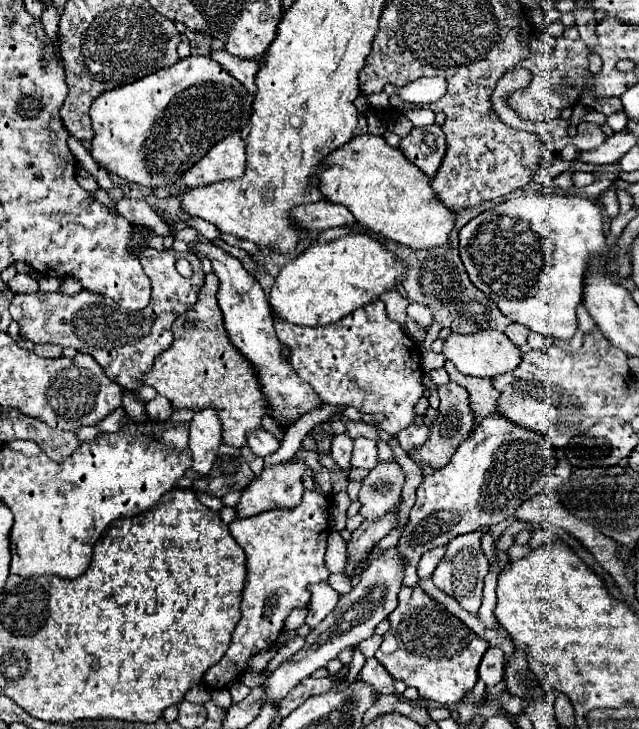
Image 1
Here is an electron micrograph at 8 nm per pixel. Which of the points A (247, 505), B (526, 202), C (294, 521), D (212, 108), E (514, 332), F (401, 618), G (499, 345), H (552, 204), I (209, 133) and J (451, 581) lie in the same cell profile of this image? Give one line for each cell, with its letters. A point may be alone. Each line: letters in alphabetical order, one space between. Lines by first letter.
A
B H
C
D I
E
F
G
J

